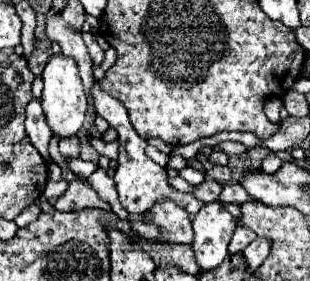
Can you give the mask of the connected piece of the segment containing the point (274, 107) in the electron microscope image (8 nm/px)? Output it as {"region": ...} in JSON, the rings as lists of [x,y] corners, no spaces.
{"region":[[[279,98],[268,99],[268,101],[266,101],[264,111],[272,123],[278,123],[281,120],[280,110],[282,106],[283,102]]]}

